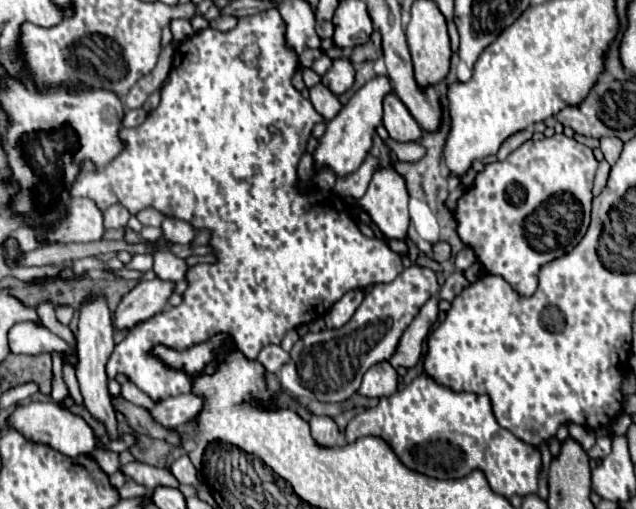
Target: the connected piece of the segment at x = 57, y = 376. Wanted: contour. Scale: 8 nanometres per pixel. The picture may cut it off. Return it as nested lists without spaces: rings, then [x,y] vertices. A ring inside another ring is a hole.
[[[54,352],[51,354],[52,356],[52,390],[51,396],[56,402],[63,401],[69,394],[68,388],[63,380],[62,375],[62,358],[61,356]]]

